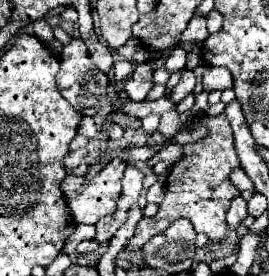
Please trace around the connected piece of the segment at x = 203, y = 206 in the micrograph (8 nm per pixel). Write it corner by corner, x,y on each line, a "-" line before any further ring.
226,115
220,117
200,117
202,123
210,127
210,135
198,143
184,145
184,155
180,161
172,165
172,169
167,176
166,197
160,205
160,211
154,217
144,217
138,223
136,237
130,239
126,251
136,251
140,249
150,237
158,235
164,231
174,219
186,217
196,233
206,233
210,239
224,239
226,227
224,227
224,215
230,207
230,201
234,195
240,191
228,181
228,173
232,167
238,167
238,155
234,151
234,135
230,131
230,125
226,123

